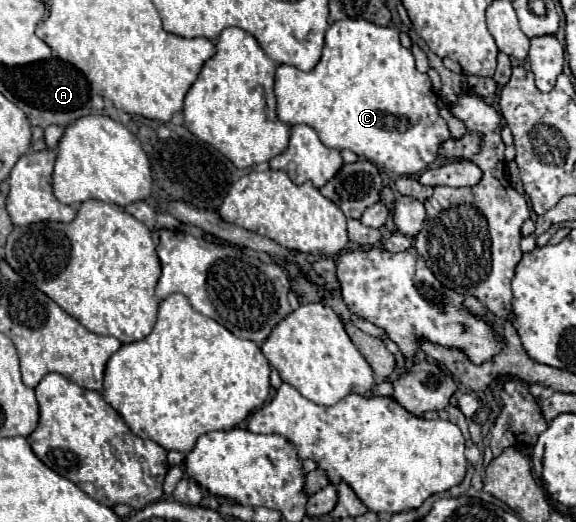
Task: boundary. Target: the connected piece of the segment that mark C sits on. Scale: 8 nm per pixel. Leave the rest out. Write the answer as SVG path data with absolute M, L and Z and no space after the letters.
M338 20L334 22L328 30L326 30L326 38L324 38L324 50L322 50L322 58L320 62L308 70L308 72L302 72L294 66L286 66L286 64L280 64L276 68L276 74L274 74L274 94L276 94L276 114L278 114L278 120L284 122L284 124L308 124L310 128L314 128L318 132L318 138L328 146L328 148L336 148L336 150L352 150L354 154L358 154L358 158L366 158L370 160L372 164L376 166L382 166L398 176L414 176L414 174L420 174L424 172L436 158L438 158L438 146L450 138L450 132L448 132L448 126L446 122L438 116L438 108L436 108L436 94L432 90L432 84L430 84L430 78L428 74L420 74L414 66L414 56L410 50L406 50L400 40L398 40L398 30L396 28L382 28L382 26L376 26L368 20Z

